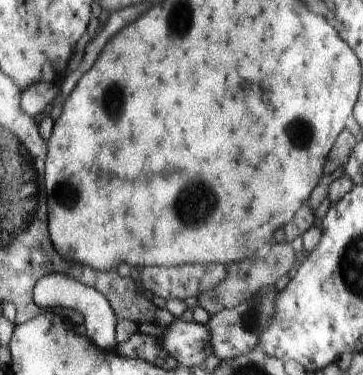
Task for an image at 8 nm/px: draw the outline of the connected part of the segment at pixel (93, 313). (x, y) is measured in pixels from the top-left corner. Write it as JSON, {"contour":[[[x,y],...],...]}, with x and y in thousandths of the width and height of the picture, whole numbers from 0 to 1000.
{"contour":[[[143,728],[110,741],[94,768],[96,808],[116,808],[132,827],[198,827],[218,832],[229,848],[220,861],[240,904],[273,931],[311,936],[322,920],[317,875],[322,843],[303,821],[298,803],[253,765],[229,760],[179,731]]]}

